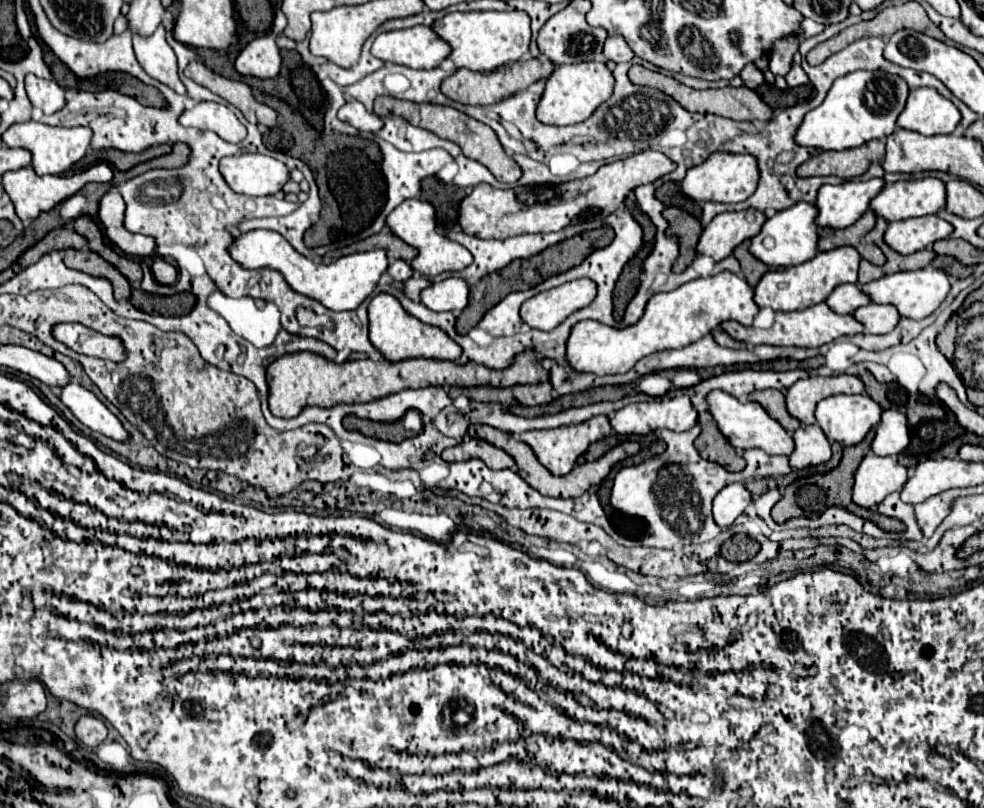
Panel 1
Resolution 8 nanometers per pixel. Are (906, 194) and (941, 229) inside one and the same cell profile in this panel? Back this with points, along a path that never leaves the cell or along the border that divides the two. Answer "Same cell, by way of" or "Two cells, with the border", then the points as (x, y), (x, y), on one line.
Two cells, with the border (888, 223), (896, 222), (899, 220), (907, 220), (907, 218), (918, 218), (921, 216), (937, 215)

